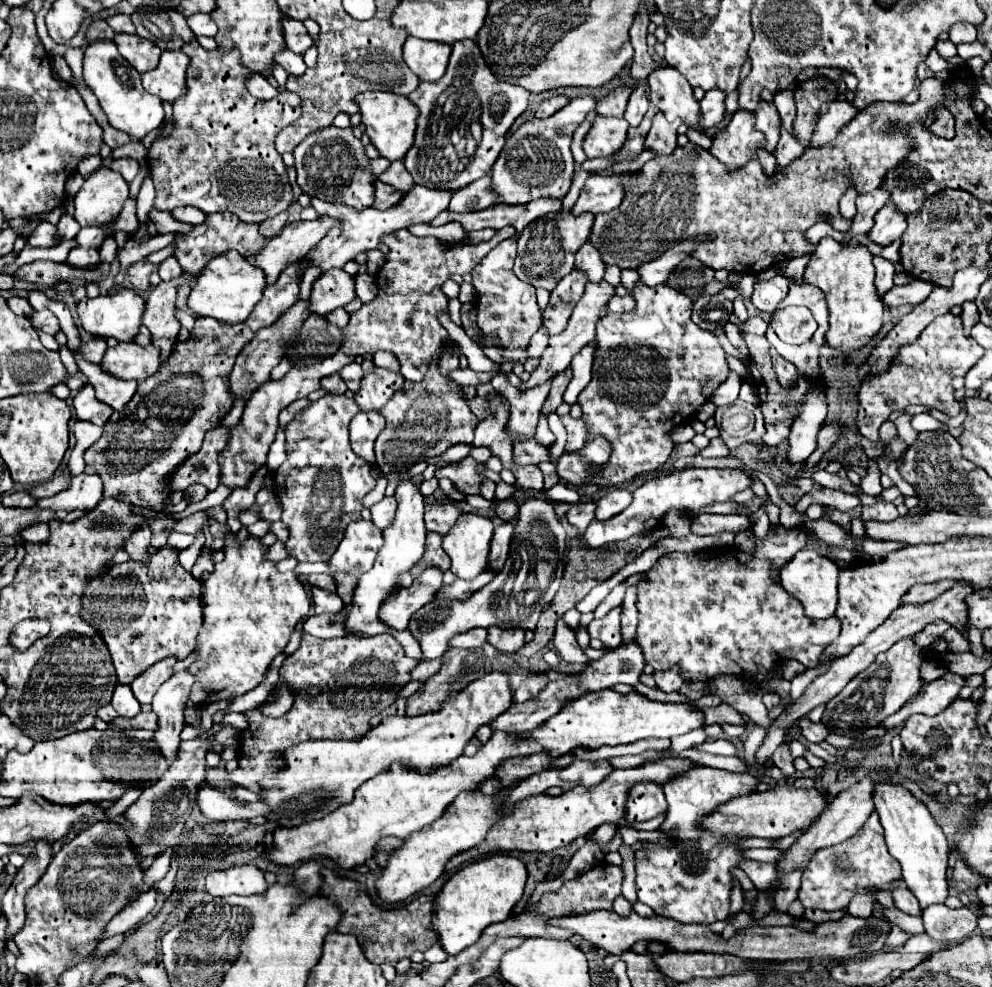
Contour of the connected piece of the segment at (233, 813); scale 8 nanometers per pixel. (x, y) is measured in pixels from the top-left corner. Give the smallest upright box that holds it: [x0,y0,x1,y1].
[198,784,270,820]

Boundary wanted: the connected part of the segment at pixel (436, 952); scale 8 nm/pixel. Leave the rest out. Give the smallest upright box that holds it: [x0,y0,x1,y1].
[424,944,448,964]

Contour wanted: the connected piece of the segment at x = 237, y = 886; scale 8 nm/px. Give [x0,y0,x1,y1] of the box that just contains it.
[206,864,268,896]

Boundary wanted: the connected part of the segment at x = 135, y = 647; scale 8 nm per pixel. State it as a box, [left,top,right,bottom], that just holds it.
[88,576,202,684]

